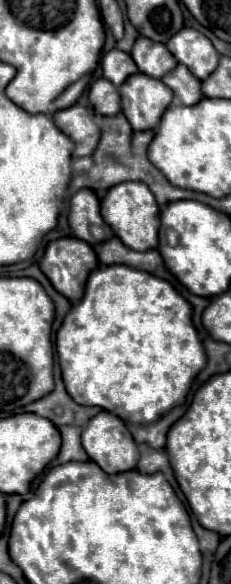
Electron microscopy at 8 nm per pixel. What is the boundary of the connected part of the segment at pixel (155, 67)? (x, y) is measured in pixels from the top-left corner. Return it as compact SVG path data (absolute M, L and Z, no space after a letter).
M139 37L135 41L131 57L137 63L141 73L155 79L161 79L169 69L177 65L175 57L169 53L169 49L165 49L163 43L157 45L155 41L149 41L147 37Z

